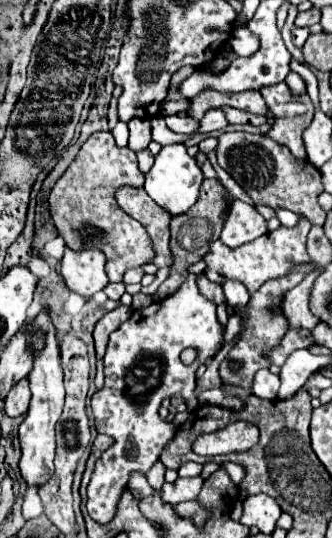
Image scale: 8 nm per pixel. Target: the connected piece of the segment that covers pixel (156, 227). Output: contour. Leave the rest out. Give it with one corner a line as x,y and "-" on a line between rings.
123,187
117,191
117,203
123,211
127,211
133,219
137,219
149,233
153,245
155,245
155,265
157,267
171,267
173,255
169,249
169,217
147,197
143,189
131,189

